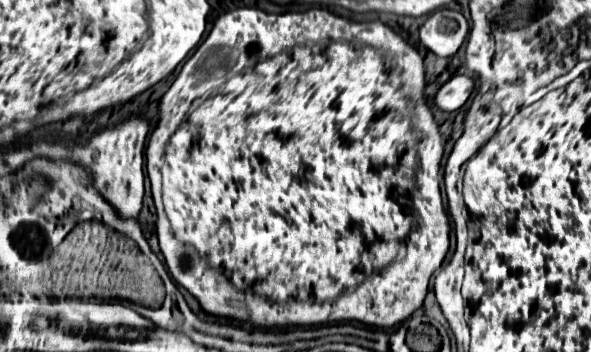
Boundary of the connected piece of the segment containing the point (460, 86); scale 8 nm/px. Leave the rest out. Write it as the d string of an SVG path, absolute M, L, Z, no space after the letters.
M452 76L434 96L434 104L442 112L454 112L458 110L472 94L474 82L468 76Z

